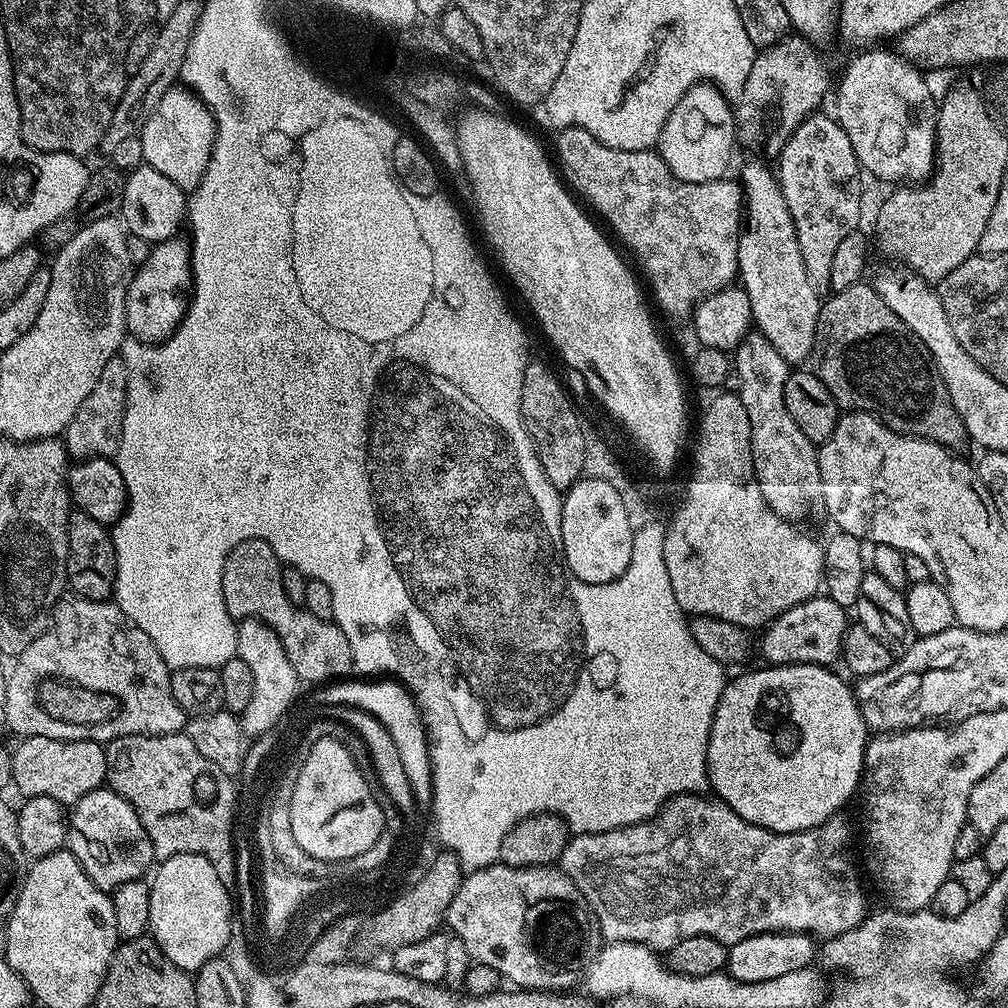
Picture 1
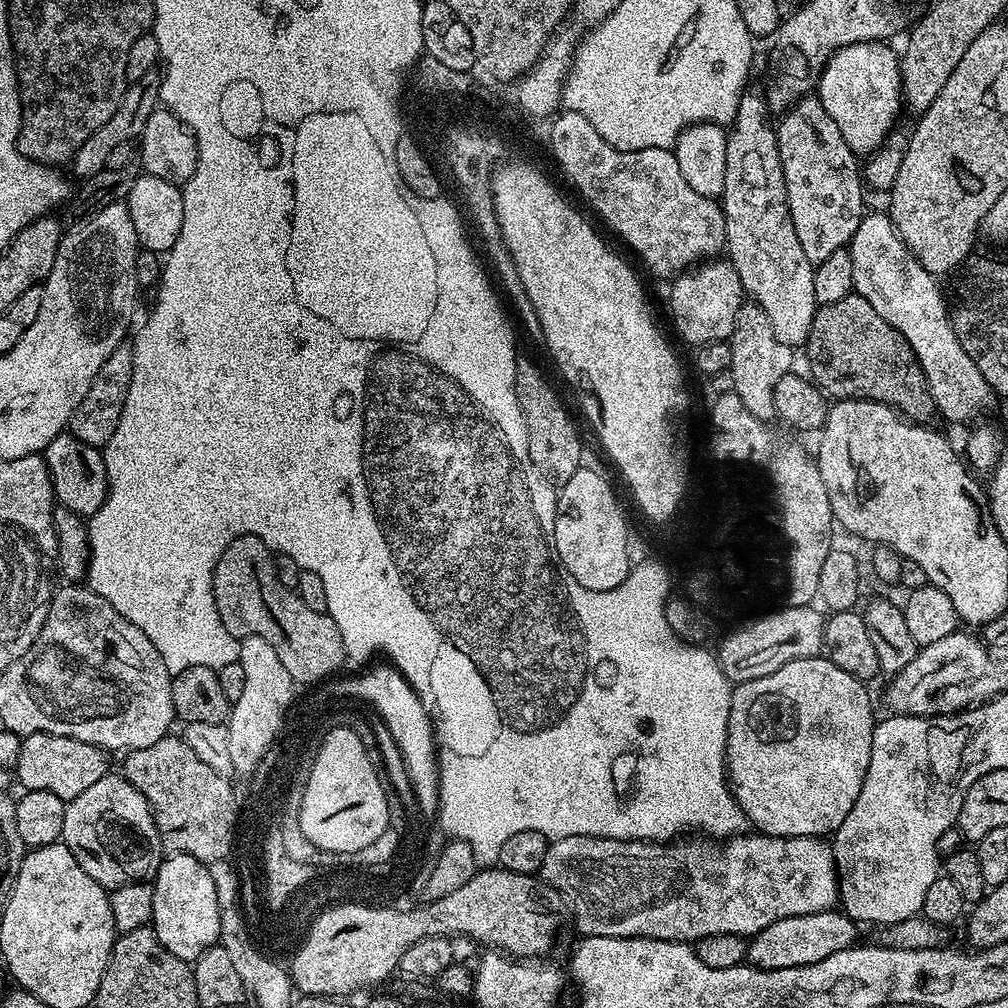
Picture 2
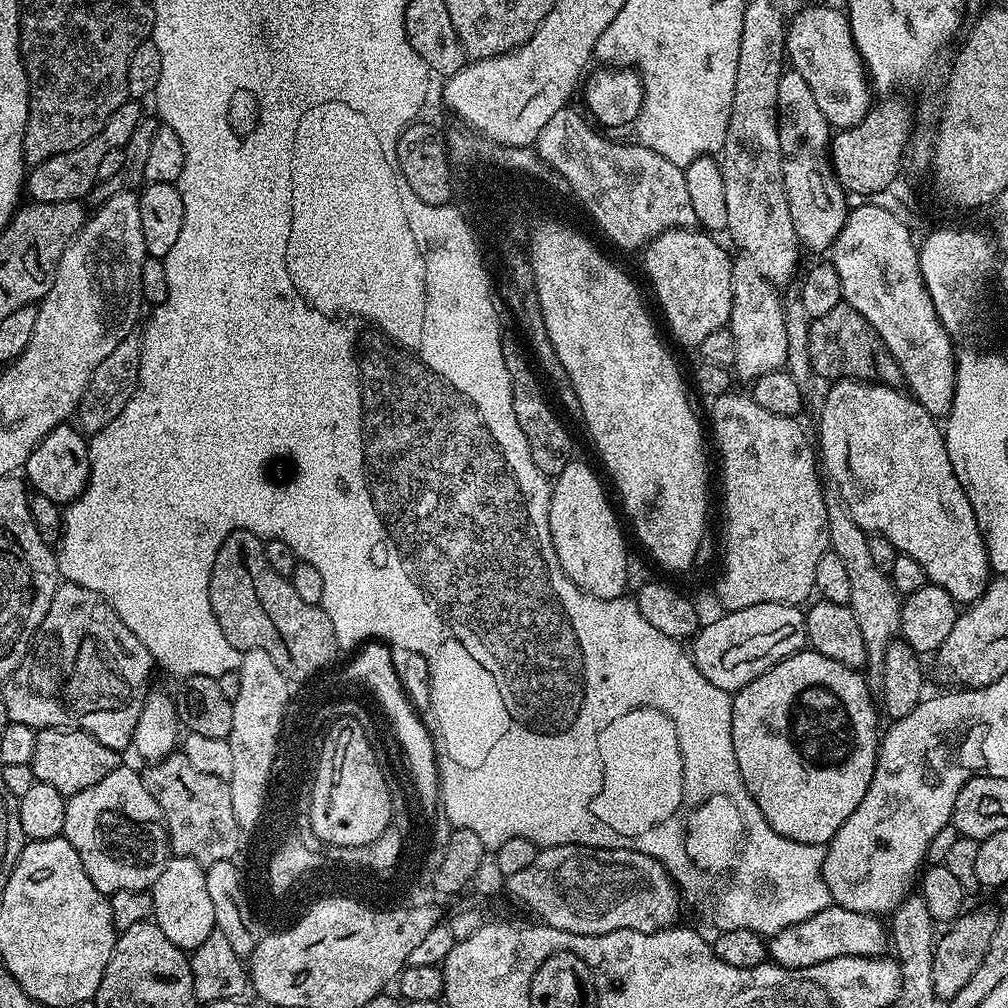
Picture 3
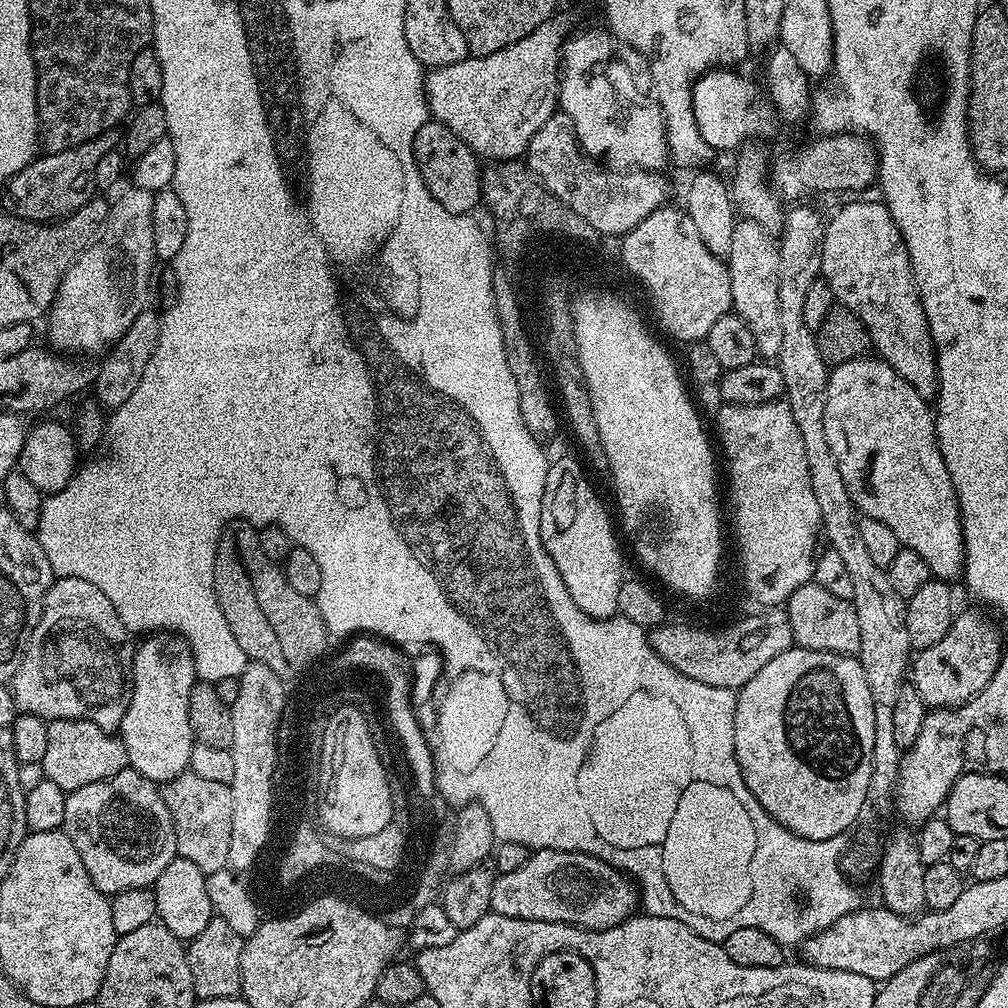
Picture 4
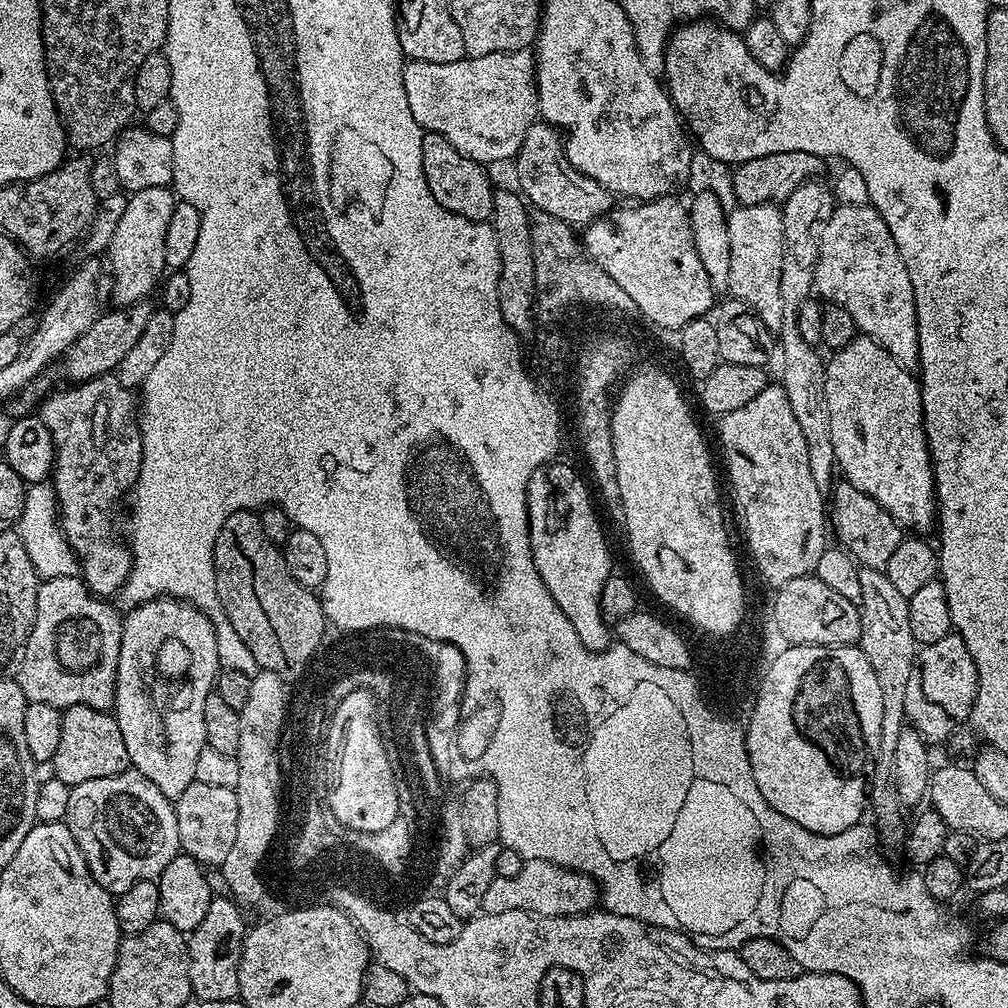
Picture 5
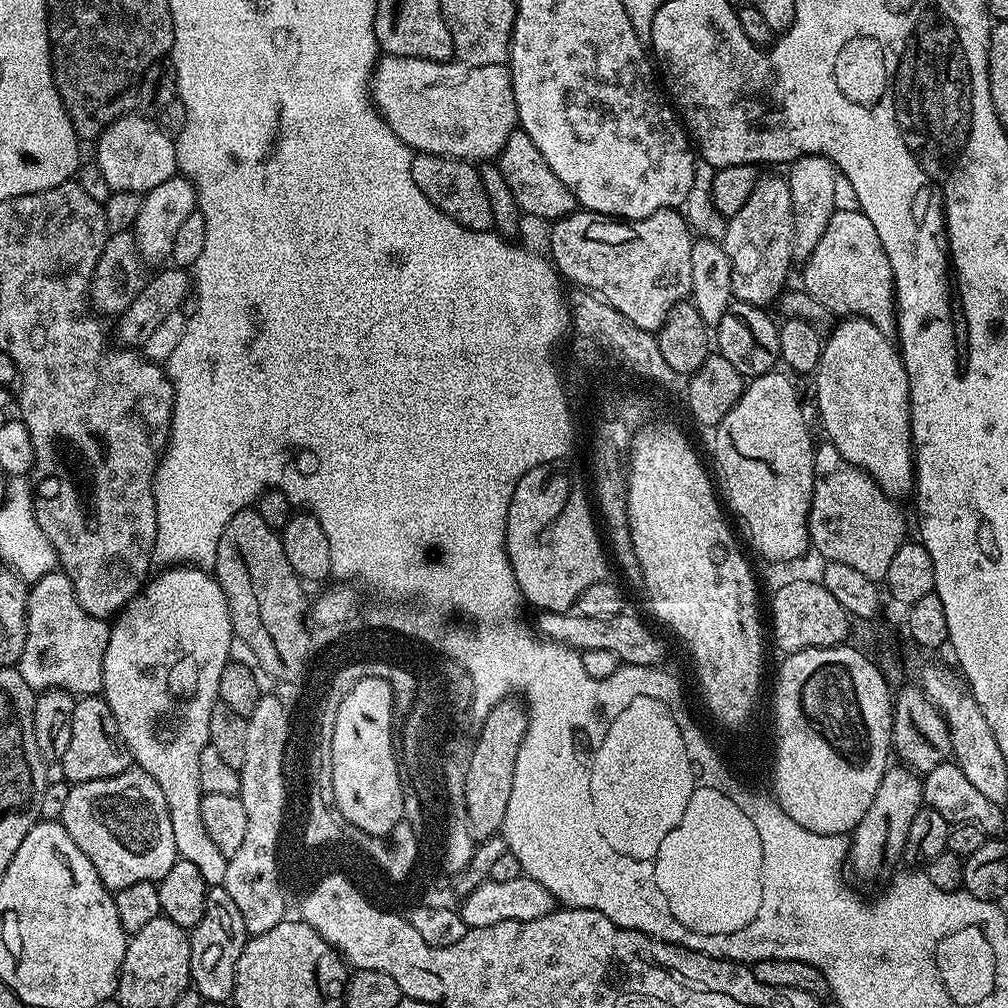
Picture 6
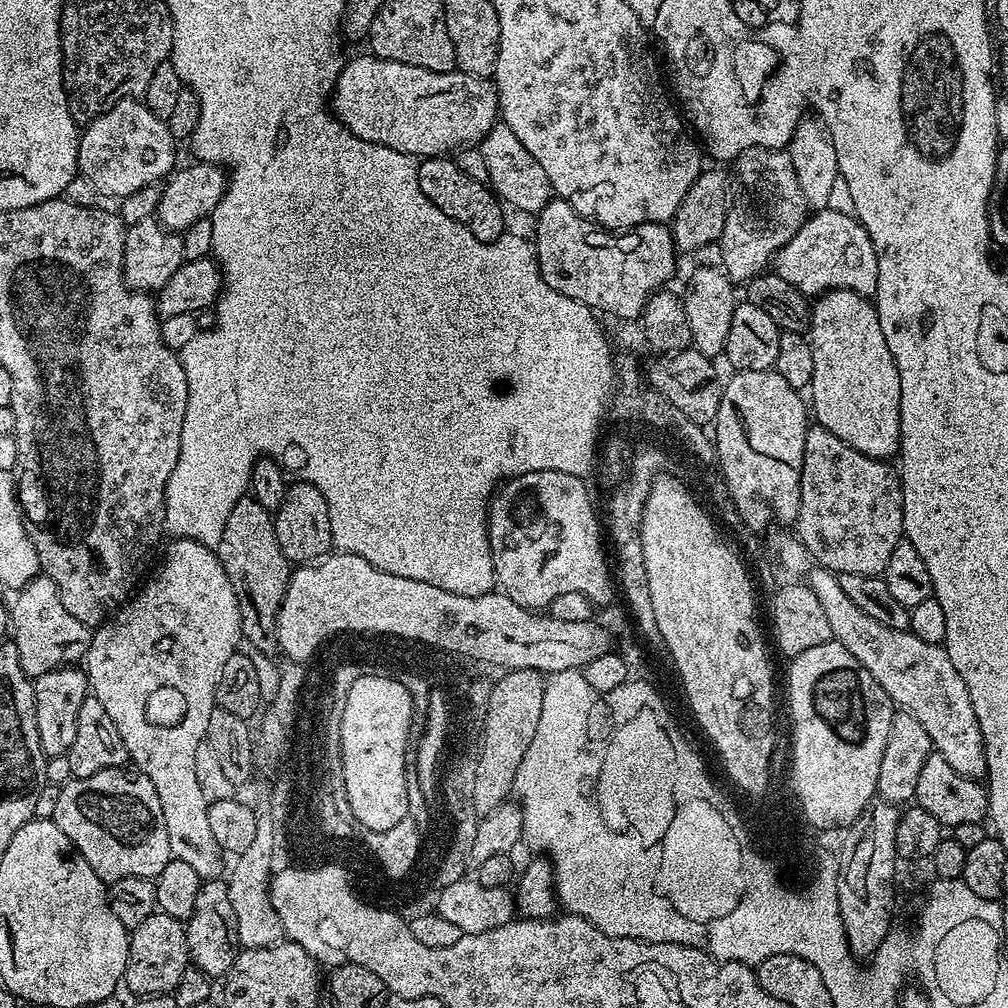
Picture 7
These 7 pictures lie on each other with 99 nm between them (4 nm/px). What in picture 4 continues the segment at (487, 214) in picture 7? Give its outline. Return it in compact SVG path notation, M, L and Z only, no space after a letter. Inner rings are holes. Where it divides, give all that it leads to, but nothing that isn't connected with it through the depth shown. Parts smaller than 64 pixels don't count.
M430 118L424 123L422 130L418 130L413 148L416 165L422 174L426 190L430 190L430 194L434 194L434 198L442 202L446 210L456 216L463 216L471 213L475 204L477 206L481 203L482 164L476 153L468 149L466 142L458 138L458 134Z

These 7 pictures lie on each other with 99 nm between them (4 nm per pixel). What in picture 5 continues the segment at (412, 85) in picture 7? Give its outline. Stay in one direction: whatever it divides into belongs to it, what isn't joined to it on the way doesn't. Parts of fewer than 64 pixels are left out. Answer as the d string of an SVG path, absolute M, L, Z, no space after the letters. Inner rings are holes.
M527 48L468 56L449 64L408 60L404 65L404 89L410 114L420 128L425 132L437 132L458 150L458 154L466 154L466 158L485 166L493 166L499 160L511 161L518 154L526 130L537 123L540 110L536 97L536 57Z

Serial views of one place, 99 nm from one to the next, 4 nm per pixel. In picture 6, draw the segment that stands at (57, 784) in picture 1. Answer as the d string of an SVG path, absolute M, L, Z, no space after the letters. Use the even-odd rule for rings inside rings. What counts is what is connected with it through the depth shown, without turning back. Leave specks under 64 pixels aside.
M103 695L81 696L77 699L74 706L74 722L70 722L70 742L59 764L69 785L94 782L129 771L128 747Z

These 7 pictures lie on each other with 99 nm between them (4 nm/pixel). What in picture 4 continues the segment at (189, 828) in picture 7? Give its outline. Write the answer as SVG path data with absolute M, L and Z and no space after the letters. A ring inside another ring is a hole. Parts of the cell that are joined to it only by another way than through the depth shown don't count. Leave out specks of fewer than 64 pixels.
M157 632L143 637L132 657L132 697L122 718L118 735L124 741L128 762L138 774L157 782L167 782L189 771L194 737L190 726L190 690L198 683L192 648L182 637Z

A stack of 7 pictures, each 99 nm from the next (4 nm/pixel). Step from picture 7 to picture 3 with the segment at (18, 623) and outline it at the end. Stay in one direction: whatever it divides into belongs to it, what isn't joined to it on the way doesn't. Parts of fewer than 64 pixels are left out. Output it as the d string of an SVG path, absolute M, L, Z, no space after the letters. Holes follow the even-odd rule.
M64 582L57 587L54 598L50 602L50 610L46 610L46 618L40 623L40 628L36 631L36 637L32 640L32 646L24 656L24 661L8 675L7 680L3 681L2 698L6 702L6 714L9 721L22 722L37 730L42 728L70 728L89 732L91 736L98 738L98 742L102 742L102 746L124 750L124 747L127 749L131 745L134 726L138 726L138 714L142 714L144 700L149 694L148 679L152 676L152 668L154 669L154 661L152 655L146 650L146 646L142 646L142 642L138 642L138 638L134 638L134 634L130 634L126 622L122 622L122 618L118 618L115 610L101 596L86 590L81 584Z

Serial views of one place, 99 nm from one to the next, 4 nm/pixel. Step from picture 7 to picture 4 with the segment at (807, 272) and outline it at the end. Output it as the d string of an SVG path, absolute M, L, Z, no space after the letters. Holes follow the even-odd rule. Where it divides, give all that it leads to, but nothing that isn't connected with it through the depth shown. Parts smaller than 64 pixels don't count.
M854 202L852 205L840 204L824 225L822 242L822 278L830 286L833 297L843 307L849 308L863 322L872 339L875 355L885 360L889 366L918 394L923 400L931 401L936 394L936 346L928 329L928 319L924 313L924 303L920 301L920 292L916 289L916 279L912 273L910 254L904 245L902 234L890 214L888 205L878 202Z

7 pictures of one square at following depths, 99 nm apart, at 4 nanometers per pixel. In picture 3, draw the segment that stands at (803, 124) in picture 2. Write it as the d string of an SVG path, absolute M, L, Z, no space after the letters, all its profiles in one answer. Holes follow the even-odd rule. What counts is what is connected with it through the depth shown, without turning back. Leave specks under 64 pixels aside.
M786 70L778 82L778 102L776 103L778 118L778 142L782 154L782 174L786 202L790 206L790 219L794 222L794 230L801 245L812 252L827 253L832 243L838 238L842 226L846 226L846 218L850 211L847 202L848 193L838 182L836 171L832 165L831 143L834 135L827 118L818 110L818 102L814 102L814 94L807 84L806 78L795 70Z

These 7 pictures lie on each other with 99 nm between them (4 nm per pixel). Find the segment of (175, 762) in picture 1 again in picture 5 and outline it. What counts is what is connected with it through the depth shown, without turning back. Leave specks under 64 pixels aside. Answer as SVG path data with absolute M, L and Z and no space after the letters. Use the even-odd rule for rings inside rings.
M193 780L186 790L174 802L176 817L178 818L178 838L180 839L180 852L194 858L209 869L219 869L234 847L234 837L238 834L238 798L234 788L226 786L206 786L206 782Z

